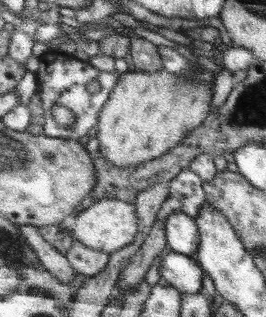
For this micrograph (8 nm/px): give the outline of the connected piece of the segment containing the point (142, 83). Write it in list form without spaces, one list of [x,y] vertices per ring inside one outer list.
[[[195,68],[195,80],[169,72],[134,72],[121,74],[106,107],[99,113],[98,138],[102,157],[115,168],[131,168],[165,155],[171,148],[207,120],[211,108],[213,74]]]

